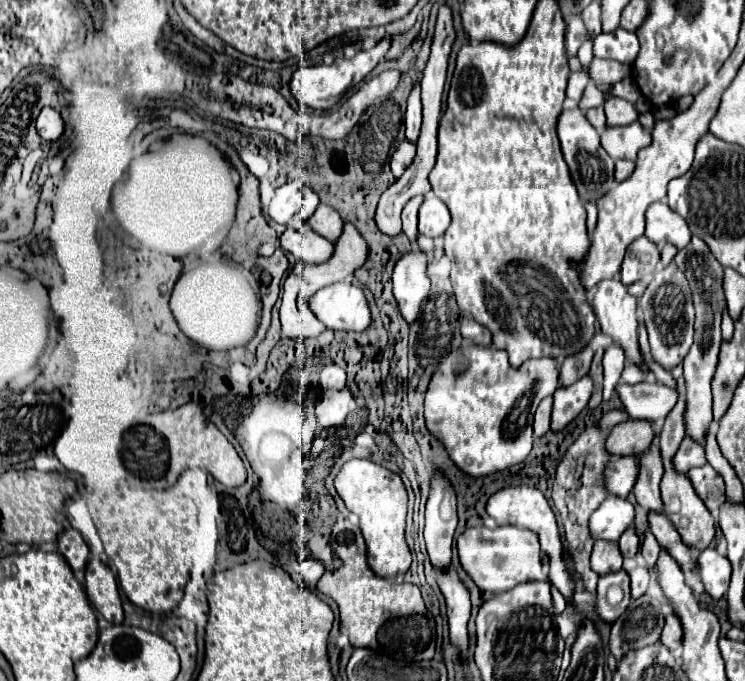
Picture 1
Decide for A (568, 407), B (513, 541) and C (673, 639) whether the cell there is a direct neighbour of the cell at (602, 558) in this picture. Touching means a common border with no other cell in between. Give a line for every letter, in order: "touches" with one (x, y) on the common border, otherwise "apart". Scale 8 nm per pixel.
A: apart
B: apart
C: apart

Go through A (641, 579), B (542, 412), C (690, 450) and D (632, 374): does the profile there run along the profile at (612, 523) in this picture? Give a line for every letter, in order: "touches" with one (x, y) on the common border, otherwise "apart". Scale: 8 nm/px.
A: apart
B: apart
C: apart
D: apart

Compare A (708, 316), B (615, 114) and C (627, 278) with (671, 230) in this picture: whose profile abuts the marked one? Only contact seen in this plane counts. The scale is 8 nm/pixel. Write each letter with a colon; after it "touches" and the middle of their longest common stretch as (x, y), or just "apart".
A: touches (686, 244)
B: apart
C: touches (650, 240)

